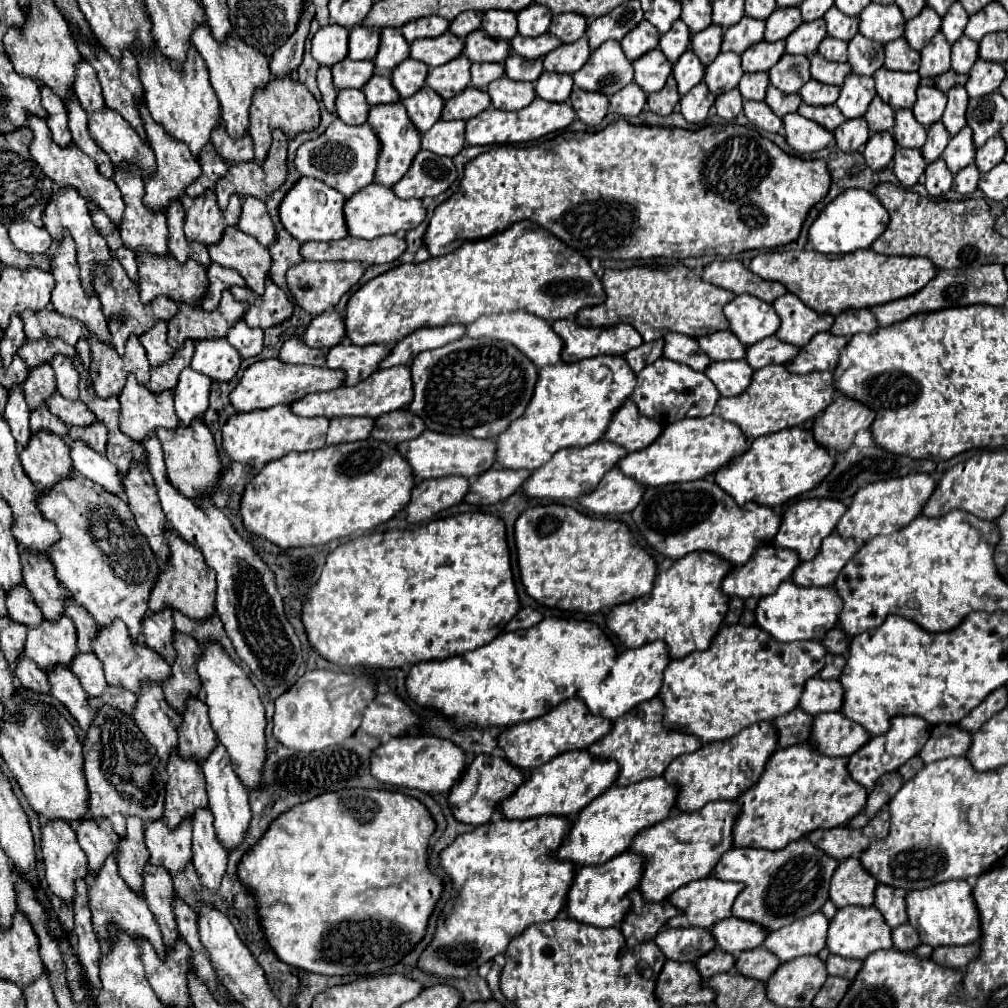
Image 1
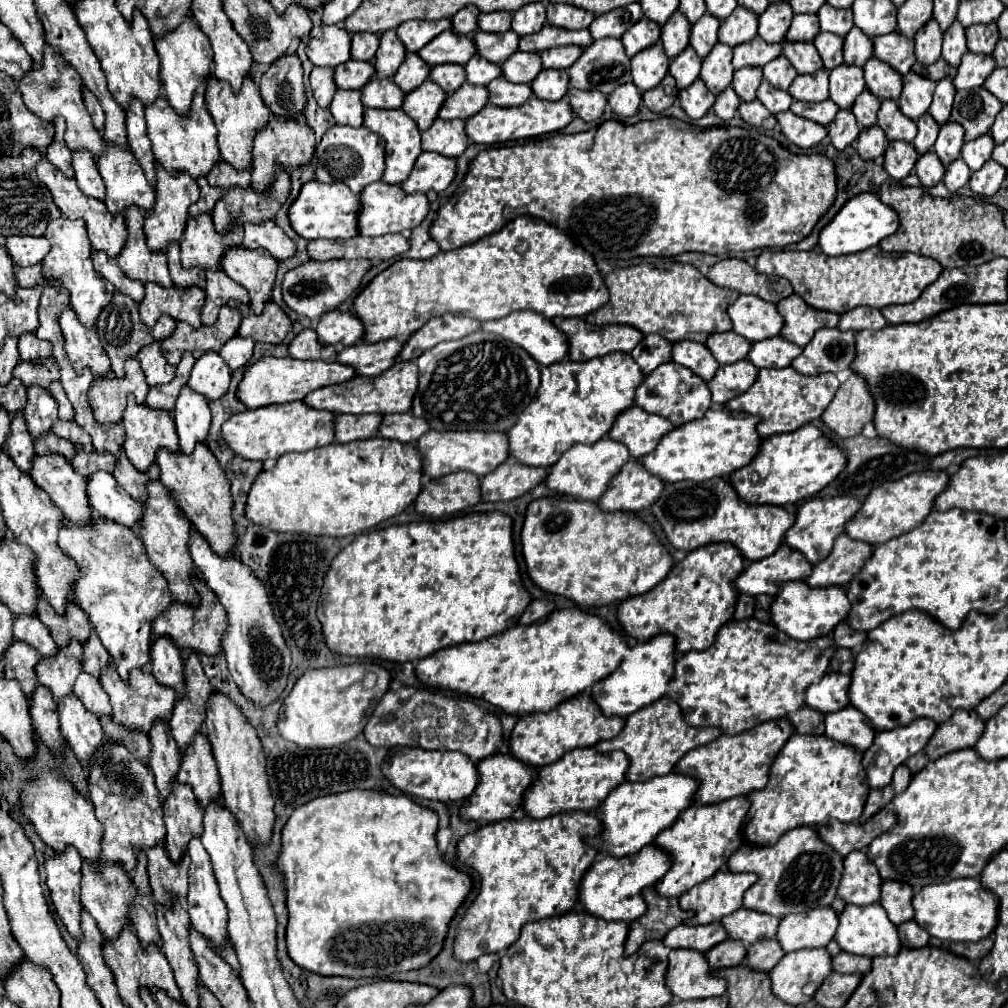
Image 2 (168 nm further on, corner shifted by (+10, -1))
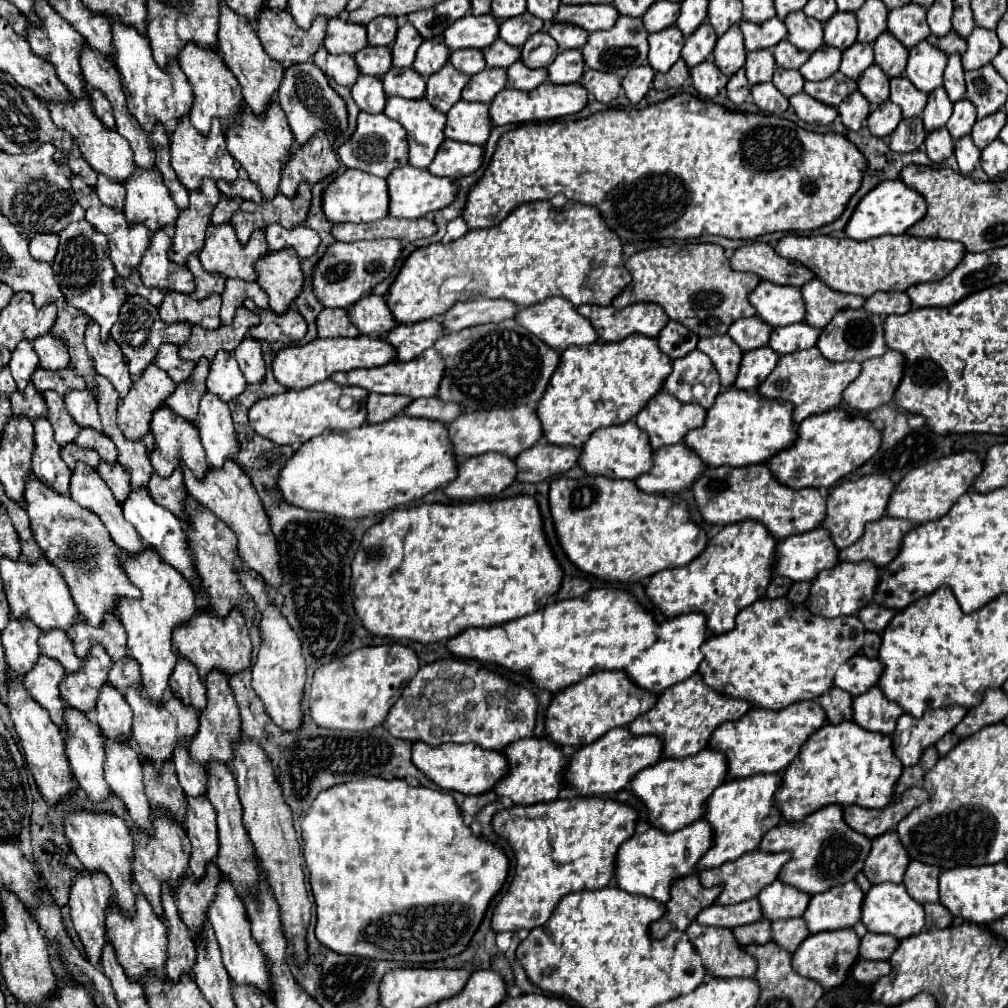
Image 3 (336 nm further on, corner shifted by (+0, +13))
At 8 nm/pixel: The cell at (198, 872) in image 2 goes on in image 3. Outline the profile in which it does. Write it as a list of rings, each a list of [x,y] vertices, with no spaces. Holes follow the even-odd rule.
[[[227,878],[221,880],[219,890],[217,890],[217,898],[213,900],[211,908],[209,908],[209,920],[215,928],[215,936],[219,940],[221,952],[223,952],[223,964],[229,972],[229,976],[233,978],[235,984],[253,984],[255,990],[263,992],[269,1000],[275,998],[275,990],[273,988],[273,974],[269,968],[269,960],[263,954],[263,950],[259,948],[259,944],[253,940],[251,936],[251,922],[247,918],[245,906],[241,904],[241,900],[235,894],[235,888],[231,886],[231,882]]]

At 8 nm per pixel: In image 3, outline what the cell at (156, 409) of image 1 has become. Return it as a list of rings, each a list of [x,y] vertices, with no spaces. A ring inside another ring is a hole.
[[[165,406],[165,408],[155,410],[155,416],[151,418],[151,434],[157,444],[157,448],[151,452],[151,464],[161,478],[169,478],[173,474],[173,470],[179,468],[181,464],[187,464],[187,468],[193,470],[193,474],[197,478],[201,478],[201,480],[205,478],[205,474],[209,470],[209,462],[205,458],[205,450],[203,450],[195,424],[179,418],[171,408]]]

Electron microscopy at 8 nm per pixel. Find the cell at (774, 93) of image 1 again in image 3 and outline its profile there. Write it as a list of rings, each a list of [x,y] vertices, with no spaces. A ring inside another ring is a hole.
[[[777,68],[773,74],[773,84],[777,86],[779,92],[783,92],[787,98],[793,94],[799,94],[803,90],[803,76],[799,74],[799,70],[783,70]]]

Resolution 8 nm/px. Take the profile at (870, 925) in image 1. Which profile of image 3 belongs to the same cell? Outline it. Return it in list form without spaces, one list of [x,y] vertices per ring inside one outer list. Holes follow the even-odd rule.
[[[883,882],[875,884],[863,902],[863,918],[861,922],[867,926],[867,930],[877,932],[877,934],[893,934],[895,938],[909,938],[915,936],[923,930],[925,926],[925,910],[923,904],[915,902],[903,884],[893,884],[893,882]]]

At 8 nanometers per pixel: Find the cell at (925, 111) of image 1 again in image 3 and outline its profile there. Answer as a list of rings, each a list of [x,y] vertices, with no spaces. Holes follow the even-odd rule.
[[[927,40],[915,44],[909,50],[909,62],[905,76],[923,92],[931,92],[943,84],[943,70],[947,66],[947,54],[931,46]]]

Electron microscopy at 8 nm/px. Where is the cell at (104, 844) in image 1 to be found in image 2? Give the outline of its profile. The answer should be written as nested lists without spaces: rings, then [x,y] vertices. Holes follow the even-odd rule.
[[[83,860],[83,868],[81,868],[81,904],[97,920],[99,930],[109,940],[113,940],[121,932],[123,924],[131,922],[129,920],[129,896],[133,894],[131,880],[121,864],[107,864],[107,860],[93,864],[91,862],[93,860]]]

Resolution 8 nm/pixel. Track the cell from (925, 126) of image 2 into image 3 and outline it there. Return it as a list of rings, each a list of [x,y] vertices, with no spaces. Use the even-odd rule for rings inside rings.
[[[943,86],[931,90],[929,94],[929,102],[923,110],[923,124],[925,124],[925,130],[937,130],[937,128],[943,128],[951,116],[951,100],[947,98],[947,92]]]

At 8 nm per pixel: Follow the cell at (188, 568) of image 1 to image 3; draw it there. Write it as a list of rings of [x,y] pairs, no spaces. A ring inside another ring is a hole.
[[[197,610],[195,618],[183,626],[183,630],[175,630],[175,650],[179,656],[187,658],[199,672],[201,680],[213,670],[219,670],[227,676],[239,674],[251,666],[251,640],[249,628],[245,626],[245,618],[239,610],[233,610],[227,618],[217,618],[213,612]]]

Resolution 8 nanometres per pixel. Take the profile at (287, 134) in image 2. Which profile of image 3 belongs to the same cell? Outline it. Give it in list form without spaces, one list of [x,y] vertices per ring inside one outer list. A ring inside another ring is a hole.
[[[315,134],[307,146],[295,146],[291,150],[291,158],[283,170],[283,182],[279,184],[279,190],[287,198],[295,198],[297,186],[301,182],[315,186],[329,174],[337,172],[337,168],[339,160],[327,140],[327,134]]]

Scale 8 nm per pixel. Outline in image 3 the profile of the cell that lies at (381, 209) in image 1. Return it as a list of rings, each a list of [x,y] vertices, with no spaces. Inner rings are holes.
[[[401,166],[399,170],[391,172],[391,176],[387,178],[387,184],[389,184],[389,196],[391,196],[389,214],[393,218],[421,218],[429,212],[449,206],[457,196],[457,186],[451,178],[437,178],[427,170],[415,168],[415,166]]]

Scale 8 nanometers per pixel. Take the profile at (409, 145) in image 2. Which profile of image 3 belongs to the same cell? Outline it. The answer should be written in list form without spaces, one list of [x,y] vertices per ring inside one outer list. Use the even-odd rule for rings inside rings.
[[[397,96],[387,100],[385,114],[403,124],[407,130],[409,164],[415,168],[427,168],[445,140],[443,130],[447,116],[435,110],[425,98],[403,100]]]

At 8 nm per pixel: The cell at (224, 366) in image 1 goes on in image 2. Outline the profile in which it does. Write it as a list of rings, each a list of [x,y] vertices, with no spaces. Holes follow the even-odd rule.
[[[205,352],[195,360],[189,376],[189,386],[201,392],[207,400],[217,400],[227,392],[231,382],[231,372],[225,360],[217,352]]]

